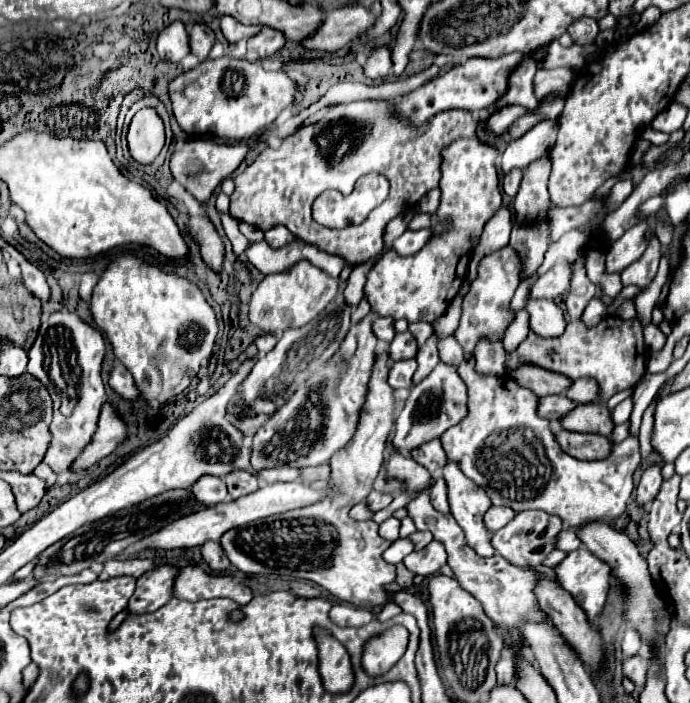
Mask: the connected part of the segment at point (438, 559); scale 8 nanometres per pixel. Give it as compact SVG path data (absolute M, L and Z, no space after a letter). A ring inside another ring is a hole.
M432 541L422 551L412 551L404 557L404 565L416 573L416 575L434 575L440 571L442 565L446 565L446 551L440 541Z

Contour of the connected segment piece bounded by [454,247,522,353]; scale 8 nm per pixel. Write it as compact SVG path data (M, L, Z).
M504 247L498 249L486 257L482 257L482 261L478 263L478 275L472 281L470 293L464 297L464 305L462 305L462 319L460 325L456 329L456 339L462 345L464 353L474 351L476 343L480 337L490 337L490 339L500 339L506 331L506 327L512 323L514 315L508 311L510 299L518 287L518 279L520 279L520 259L514 253L514 249Z

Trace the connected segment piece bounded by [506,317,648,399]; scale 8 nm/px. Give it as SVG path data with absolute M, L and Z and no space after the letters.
M606 317L596 327L578 329L576 335L560 335L560 337L538 337L536 333L528 333L528 337L510 353L506 361L506 371L514 371L520 365L538 365L542 369L562 373L572 381L578 377L598 379L600 391L604 399L610 399L614 393L634 387L642 375L646 373L648 349L644 345L644 335L638 319L622 321L618 317Z

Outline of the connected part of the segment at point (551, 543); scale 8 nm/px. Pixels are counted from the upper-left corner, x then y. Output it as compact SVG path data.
M520 511L504 529L496 531L492 537L494 549L512 565L518 567L536 567L542 565L542 561L556 549L558 533L562 531L562 519L554 517L550 513L542 511Z

